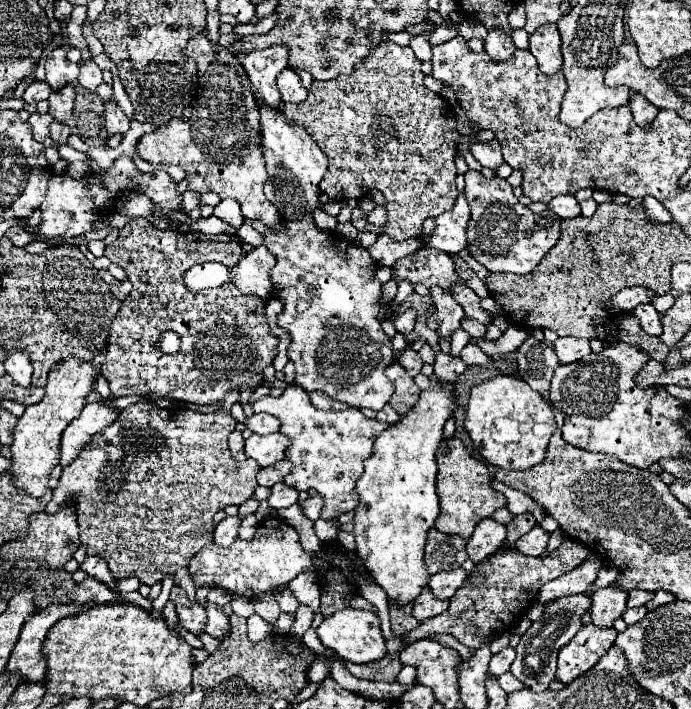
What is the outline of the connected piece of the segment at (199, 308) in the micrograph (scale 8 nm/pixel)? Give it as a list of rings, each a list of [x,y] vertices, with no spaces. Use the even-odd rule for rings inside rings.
[[[133,218],[123,226],[117,240],[105,248],[105,256],[111,262],[119,264],[133,284],[131,294],[121,302],[121,310],[113,318],[107,354],[101,366],[101,376],[109,382],[113,396],[143,394],[195,404],[219,404],[231,390],[255,390],[263,384],[263,370],[273,362],[279,346],[279,338],[269,332],[269,324],[265,318],[267,302],[255,296],[243,296],[243,292],[239,292],[231,282],[193,294],[181,280],[183,272],[189,266],[209,260],[221,262],[227,268],[235,268],[235,264],[243,258],[243,248],[237,240],[237,236],[227,234],[207,236],[201,232],[157,230],[153,224],[149,224],[149,220]],[[163,330],[173,330],[181,336],[181,348],[177,354],[163,354],[157,346],[157,338]]]

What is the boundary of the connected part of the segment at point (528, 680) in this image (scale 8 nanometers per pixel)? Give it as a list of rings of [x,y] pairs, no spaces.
[[[573,594],[573,596],[563,596],[553,602],[545,604],[543,618],[533,622],[529,630],[521,636],[517,644],[517,658],[511,664],[511,674],[517,676],[525,688],[533,692],[543,692],[549,688],[549,682],[555,678],[555,668],[557,668],[557,652],[581,630],[581,616],[589,612],[591,608],[591,596],[589,594]]]

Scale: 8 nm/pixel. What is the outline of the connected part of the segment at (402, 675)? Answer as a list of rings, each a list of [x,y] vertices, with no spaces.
[[[406,665],[402,667],[397,677],[397,682],[410,689],[413,687],[415,679],[416,679],[415,666]]]

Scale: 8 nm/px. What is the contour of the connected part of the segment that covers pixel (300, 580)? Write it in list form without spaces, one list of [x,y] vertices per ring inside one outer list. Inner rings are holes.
[[[315,572],[299,574],[295,580],[291,580],[289,588],[301,604],[309,604],[313,608],[313,612],[317,612],[321,592],[319,592],[319,580],[315,580]]]

